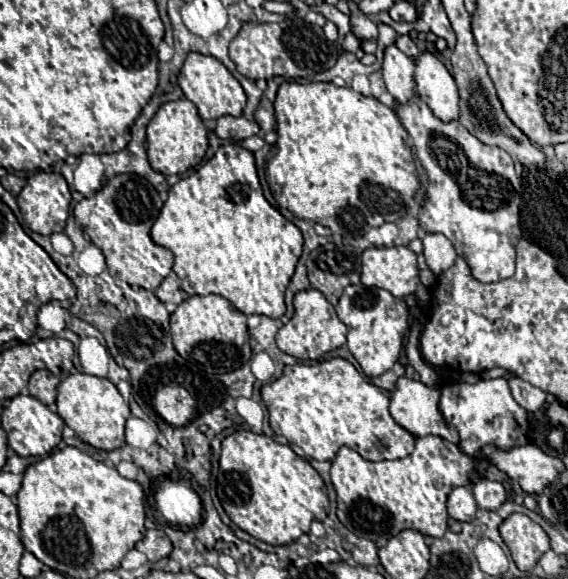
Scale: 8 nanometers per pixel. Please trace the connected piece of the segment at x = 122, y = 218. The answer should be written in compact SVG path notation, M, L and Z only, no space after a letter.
M118 174L108 180L92 198L84 198L74 208L74 218L84 234L102 250L108 272L144 290L156 290L160 282L170 274L174 254L168 248L158 246L150 238L150 228L156 222L162 208L162 200L156 188L136 174Z

